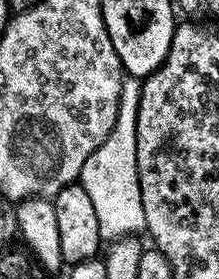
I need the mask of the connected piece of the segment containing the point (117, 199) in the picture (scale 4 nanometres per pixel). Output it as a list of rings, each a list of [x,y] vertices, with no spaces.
[[[124,91],[119,100],[119,120],[109,138],[85,162],[78,183],[89,193],[97,210],[97,223],[101,225],[104,241],[110,242],[124,236],[135,236],[145,228],[145,210],[141,206],[141,190],[137,174],[137,106],[139,93]]]

